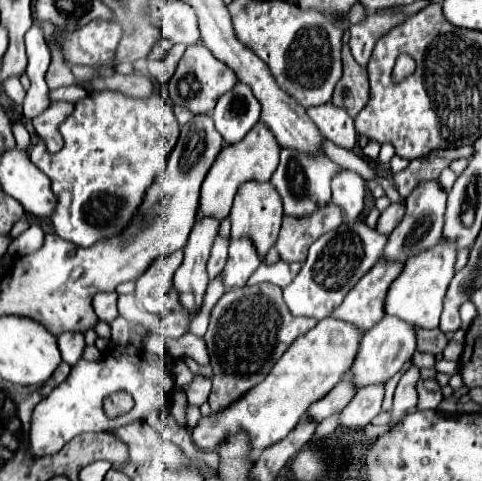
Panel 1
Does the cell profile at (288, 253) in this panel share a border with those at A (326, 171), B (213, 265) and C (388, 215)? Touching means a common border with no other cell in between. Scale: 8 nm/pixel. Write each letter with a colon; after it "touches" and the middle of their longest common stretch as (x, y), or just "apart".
A: touches (307, 217)
B: apart
C: apart

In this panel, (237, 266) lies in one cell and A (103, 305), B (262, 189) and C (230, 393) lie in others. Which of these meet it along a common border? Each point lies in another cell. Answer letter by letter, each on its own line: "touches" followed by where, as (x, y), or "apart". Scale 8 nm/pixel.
A: apart
B: touches (252, 243)
C: touches (235, 287)

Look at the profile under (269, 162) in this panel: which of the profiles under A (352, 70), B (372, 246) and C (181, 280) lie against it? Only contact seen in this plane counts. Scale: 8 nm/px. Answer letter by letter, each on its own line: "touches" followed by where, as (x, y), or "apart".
A: apart
B: apart
C: touches (210, 216)

